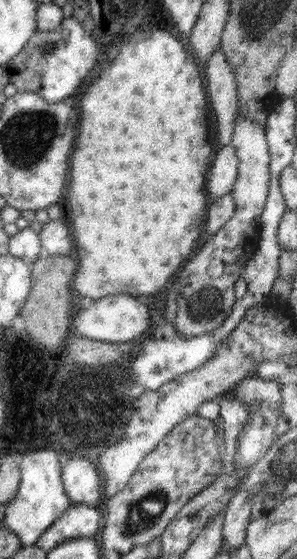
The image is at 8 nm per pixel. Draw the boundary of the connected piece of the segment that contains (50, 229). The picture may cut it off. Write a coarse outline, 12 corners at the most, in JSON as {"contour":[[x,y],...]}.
{"contour":[[60,219],[43,224],[44,253],[74,256],[70,228]]}

